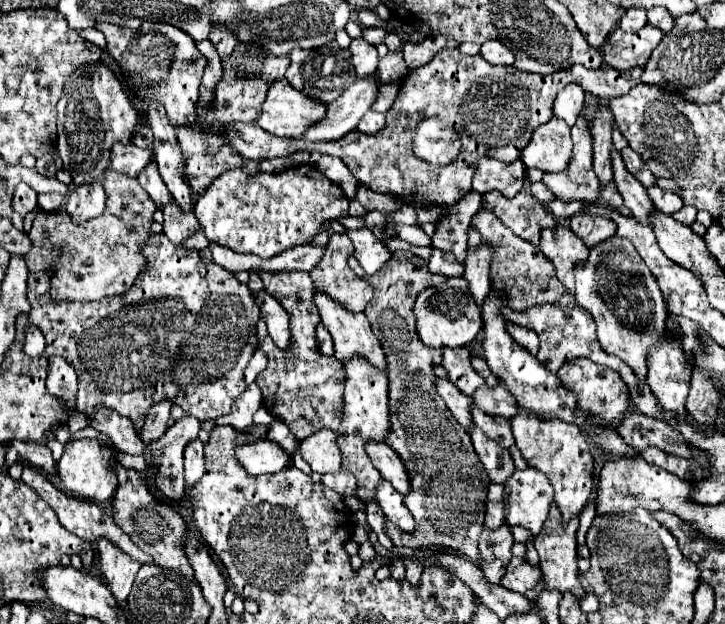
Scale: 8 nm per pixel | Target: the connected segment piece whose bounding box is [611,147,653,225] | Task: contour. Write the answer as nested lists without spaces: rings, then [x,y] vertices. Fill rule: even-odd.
[[[615,147],[611,149],[611,165],[613,165],[613,175],[615,175],[613,181],[617,185],[617,191],[625,199],[625,205],[631,209],[633,217],[639,223],[649,225],[649,215],[651,215],[653,203],[647,197],[647,189],[637,179],[633,179],[631,173],[627,173],[623,159],[621,159],[621,153]]]

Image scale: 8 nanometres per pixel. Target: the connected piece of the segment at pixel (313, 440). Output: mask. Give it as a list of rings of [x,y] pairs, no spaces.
[[[321,429],[299,443],[301,457],[311,465],[313,473],[325,475],[341,469],[341,453],[335,443],[335,433],[329,429]]]

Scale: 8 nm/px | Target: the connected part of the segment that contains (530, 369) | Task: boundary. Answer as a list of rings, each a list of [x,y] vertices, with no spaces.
[[[493,293],[485,301],[483,307],[483,351],[485,351],[485,361],[491,365],[493,375],[505,383],[509,393],[517,399],[517,403],[531,413],[537,413],[539,417],[557,417],[561,421],[571,421],[573,423],[573,407],[575,407],[575,397],[561,385],[561,381],[549,373],[529,351],[525,351],[521,345],[517,345],[509,333],[505,331],[505,319],[499,315],[499,309],[505,303],[497,299]]]

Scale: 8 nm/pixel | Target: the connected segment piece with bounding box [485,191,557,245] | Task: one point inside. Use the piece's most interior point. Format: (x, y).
(523, 214)

